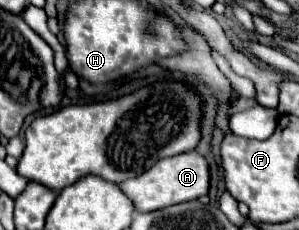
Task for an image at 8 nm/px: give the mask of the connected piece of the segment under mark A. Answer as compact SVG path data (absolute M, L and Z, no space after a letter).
M197 152L177 154L165 160L159 160L157 166L151 166L145 174L131 178L129 182L121 182L119 188L133 202L137 212L153 212L173 204L181 204L187 200L197 200L205 196L209 190L209 166L207 160Z

